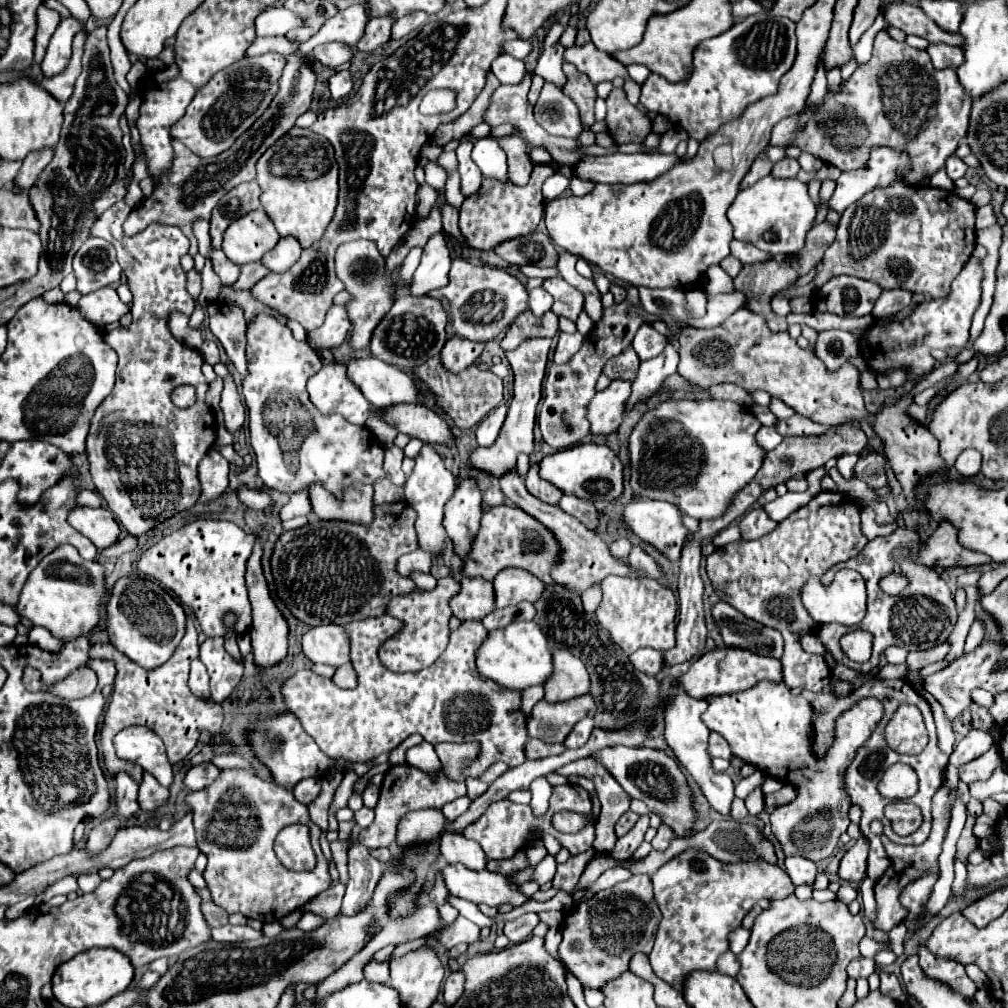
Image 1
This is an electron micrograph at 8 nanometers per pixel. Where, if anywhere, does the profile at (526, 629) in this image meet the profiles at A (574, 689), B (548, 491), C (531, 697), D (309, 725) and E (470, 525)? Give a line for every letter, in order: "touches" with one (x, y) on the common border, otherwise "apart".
A: touches (551, 669)
B: apart
C: touches (532, 686)
D: touches (486, 676)
E: apart

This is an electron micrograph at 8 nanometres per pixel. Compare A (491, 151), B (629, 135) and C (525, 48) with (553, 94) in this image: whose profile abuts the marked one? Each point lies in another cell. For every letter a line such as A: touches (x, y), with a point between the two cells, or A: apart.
A: apart
B: apart
C: apart

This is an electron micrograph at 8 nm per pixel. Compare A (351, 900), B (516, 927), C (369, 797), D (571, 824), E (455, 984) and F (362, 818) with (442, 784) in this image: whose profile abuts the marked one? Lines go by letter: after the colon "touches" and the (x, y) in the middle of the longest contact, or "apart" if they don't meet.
A: touches (360, 842)
B: apart
C: touches (378, 796)
D: apart
E: apart
F: touches (371, 823)

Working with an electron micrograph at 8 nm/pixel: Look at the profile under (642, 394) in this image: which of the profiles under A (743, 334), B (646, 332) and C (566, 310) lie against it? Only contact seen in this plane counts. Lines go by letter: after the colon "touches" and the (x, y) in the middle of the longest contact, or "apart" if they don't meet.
A: touches (678, 362)
B: touches (655, 355)
C: apart

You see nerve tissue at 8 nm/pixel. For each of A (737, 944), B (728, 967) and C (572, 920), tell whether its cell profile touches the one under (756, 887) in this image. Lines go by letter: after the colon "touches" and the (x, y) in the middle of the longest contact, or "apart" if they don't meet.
A: touches (728, 936)
B: touches (717, 958)
C: touches (659, 910)

